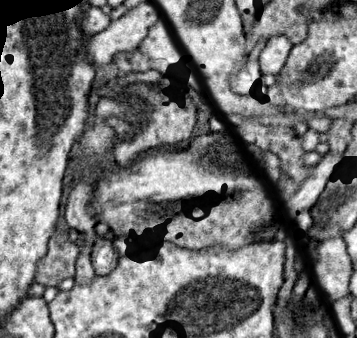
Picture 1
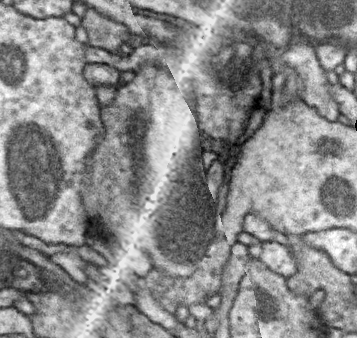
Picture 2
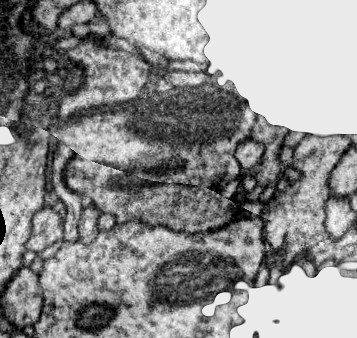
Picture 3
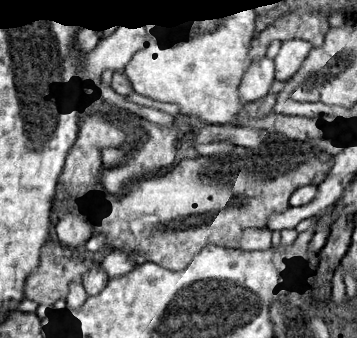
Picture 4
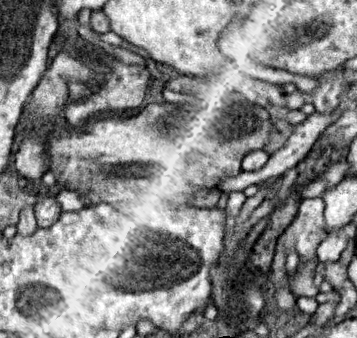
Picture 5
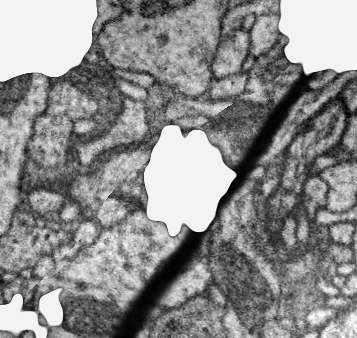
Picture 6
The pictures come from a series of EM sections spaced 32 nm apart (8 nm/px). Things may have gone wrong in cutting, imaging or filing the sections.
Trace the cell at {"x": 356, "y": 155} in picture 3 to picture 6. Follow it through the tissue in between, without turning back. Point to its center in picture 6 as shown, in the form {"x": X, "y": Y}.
{"x": 344, "y": 181}

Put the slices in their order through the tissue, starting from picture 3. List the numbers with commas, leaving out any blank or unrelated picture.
3, 2, 1, 5, 4, 6

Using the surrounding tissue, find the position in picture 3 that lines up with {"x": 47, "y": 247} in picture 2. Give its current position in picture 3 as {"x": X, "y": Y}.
{"x": 267, "y": 252}

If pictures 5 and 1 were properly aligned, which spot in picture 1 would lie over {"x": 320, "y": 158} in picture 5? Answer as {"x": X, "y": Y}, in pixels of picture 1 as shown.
{"x": 334, "y": 198}

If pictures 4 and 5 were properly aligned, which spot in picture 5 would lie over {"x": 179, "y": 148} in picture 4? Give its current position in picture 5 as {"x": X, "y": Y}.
{"x": 147, "y": 93}

